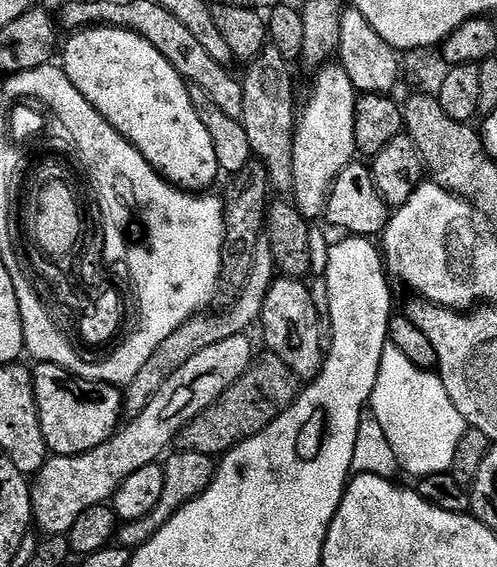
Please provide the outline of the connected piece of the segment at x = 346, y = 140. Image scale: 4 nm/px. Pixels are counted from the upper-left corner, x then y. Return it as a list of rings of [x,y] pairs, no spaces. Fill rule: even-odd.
[[[339,63],[328,64],[316,76],[312,84],[312,97],[308,105],[301,107],[296,122],[296,137],[294,142],[294,158],[292,159],[292,191],[294,203],[300,213],[309,218],[323,217],[328,207],[328,195],[332,193],[332,184],[338,178],[340,171],[347,164],[357,159],[358,149],[354,138],[354,114],[356,113],[357,90],[350,82],[346,70]]]

